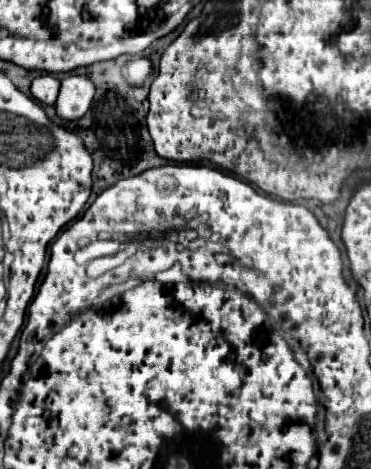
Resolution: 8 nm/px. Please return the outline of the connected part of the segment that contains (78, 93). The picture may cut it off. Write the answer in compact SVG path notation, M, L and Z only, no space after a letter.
M71 75L61 81L61 91L57 97L57 115L61 119L81 119L93 101L95 83L89 75Z

